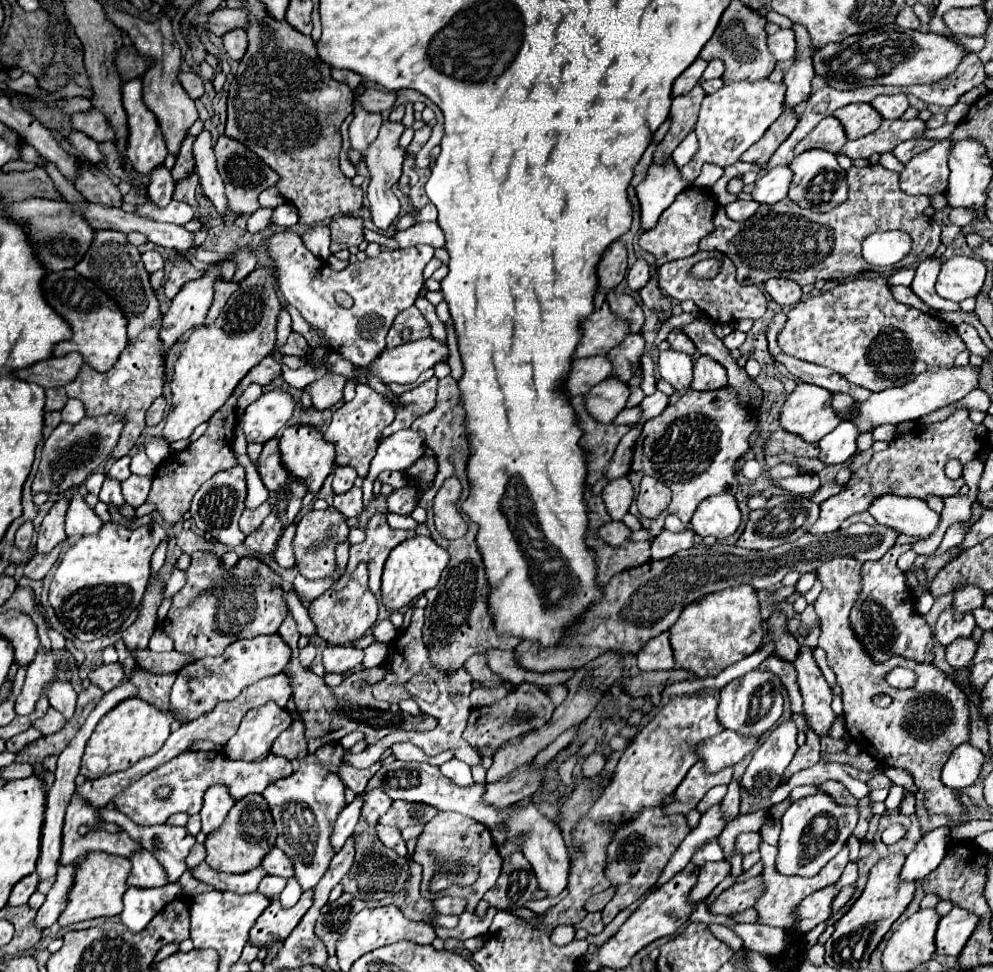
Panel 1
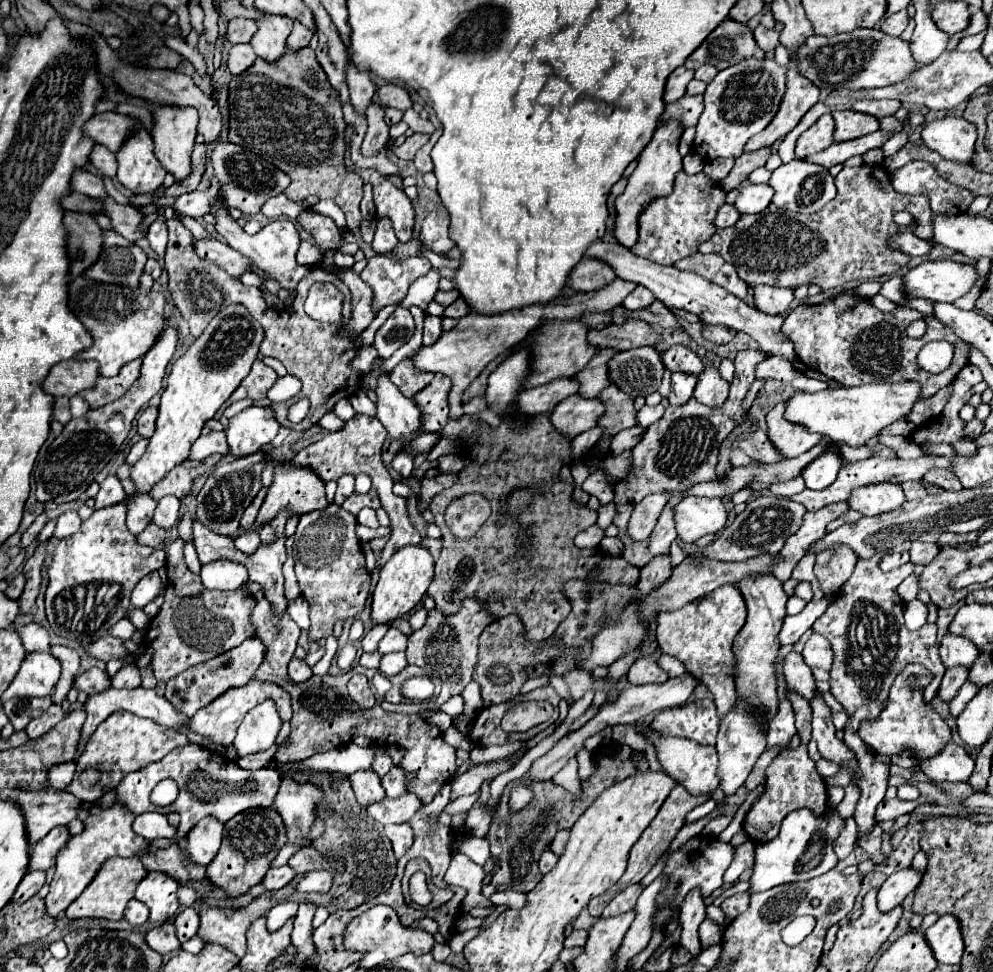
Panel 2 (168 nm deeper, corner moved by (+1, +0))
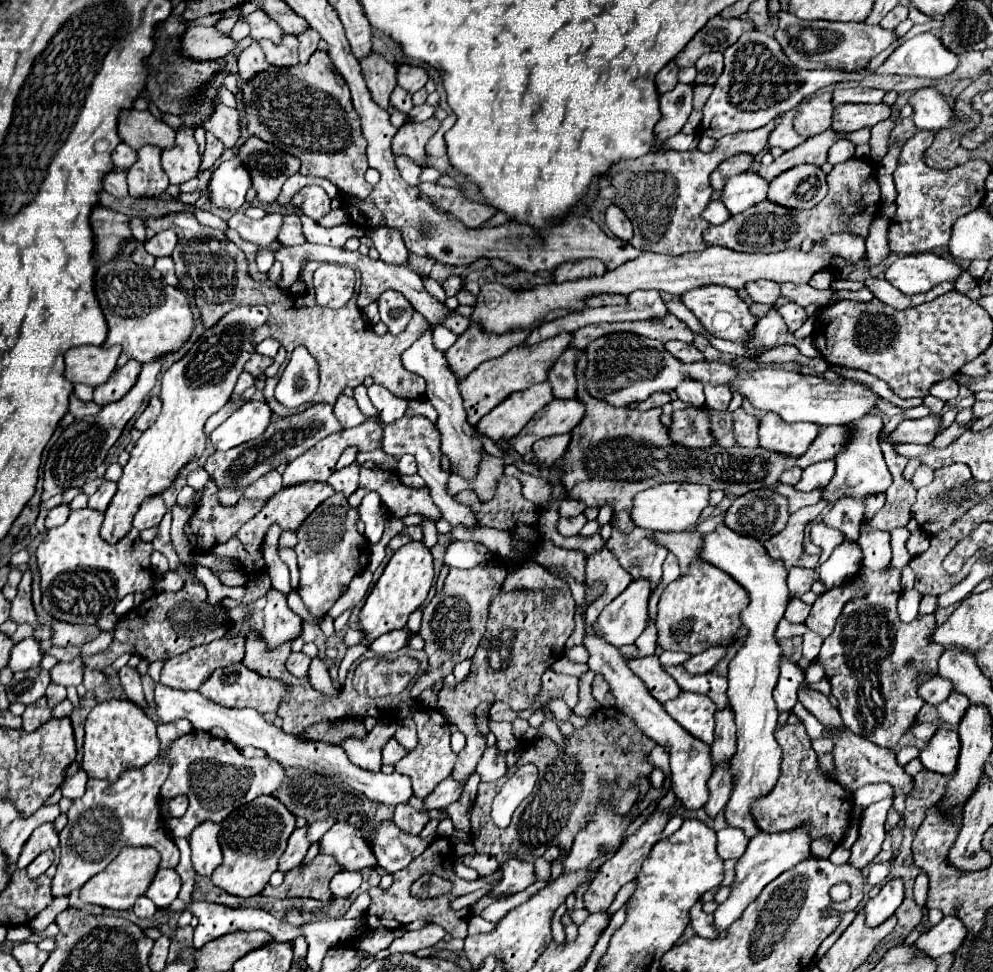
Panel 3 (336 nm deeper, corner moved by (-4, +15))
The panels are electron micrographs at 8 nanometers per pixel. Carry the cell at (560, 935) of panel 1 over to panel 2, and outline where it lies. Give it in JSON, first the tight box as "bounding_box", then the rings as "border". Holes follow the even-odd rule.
{"bounding_box":[564,929,588,947],"border":[[[574,929],[574,931],[566,937],[564,945],[566,945],[566,947],[582,947],[582,945],[586,943],[586,937],[588,937],[586,931],[576,931],[576,929]]]}

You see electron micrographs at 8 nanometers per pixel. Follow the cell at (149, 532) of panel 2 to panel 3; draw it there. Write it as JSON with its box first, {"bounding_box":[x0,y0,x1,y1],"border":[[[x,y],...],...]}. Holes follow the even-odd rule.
{"bounding_box":[153,512,177,570],"border":[[[167,512],[165,516],[163,516],[163,520],[161,520],[161,524],[159,524],[159,532],[157,532],[157,536],[153,538],[153,548],[155,550],[159,550],[159,552],[163,552],[165,556],[167,556],[167,560],[169,560],[169,564],[171,564],[171,570],[175,570],[177,568],[177,554],[173,552],[173,546],[171,546],[171,538],[169,538],[169,526],[171,526],[171,512]]]}

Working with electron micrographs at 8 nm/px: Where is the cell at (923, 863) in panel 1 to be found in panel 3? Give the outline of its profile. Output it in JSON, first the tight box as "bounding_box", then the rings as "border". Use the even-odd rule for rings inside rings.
{"bounding_box":[863,878,905,926],"border":[[[893,878],[889,882],[885,882],[881,892],[863,904],[867,924],[877,926],[883,920],[887,920],[891,914],[895,914],[895,910],[903,902],[903,894],[905,894],[905,884],[901,878]]]}

